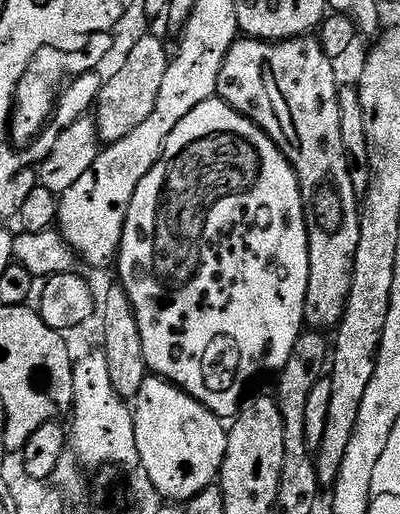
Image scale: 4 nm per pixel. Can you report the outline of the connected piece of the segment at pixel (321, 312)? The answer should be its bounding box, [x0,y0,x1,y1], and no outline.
[217,35,360,330]

